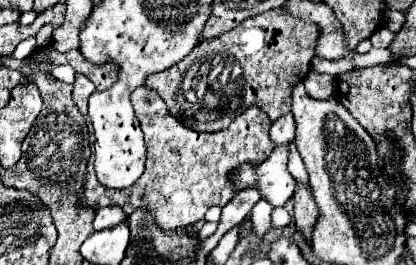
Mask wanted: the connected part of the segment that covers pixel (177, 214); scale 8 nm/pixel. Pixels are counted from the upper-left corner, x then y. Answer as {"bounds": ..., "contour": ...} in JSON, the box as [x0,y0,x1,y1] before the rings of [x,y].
{"bounds":[80,87,274,229],"contour":[[[138,87],[132,91],[132,105],[144,131],[146,169],[142,177],[126,189],[110,189],[98,181],[86,179],[84,193],[80,195],[80,199],[92,209],[120,205],[126,215],[130,215],[134,207],[150,207],[156,223],[162,229],[182,229],[200,221],[212,205],[224,207],[236,195],[236,191],[230,189],[230,183],[226,181],[228,171],[232,171],[234,167],[238,167],[238,163],[244,161],[260,163],[274,149],[270,147],[268,137],[272,121],[258,107],[246,109],[224,131],[196,133],[184,127],[178,119],[170,117],[166,103],[146,87]]]}

